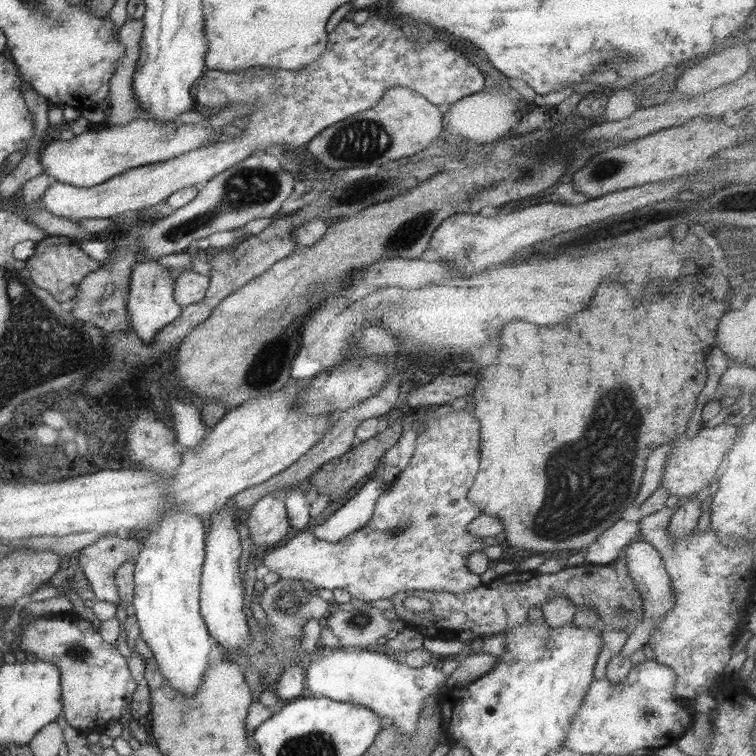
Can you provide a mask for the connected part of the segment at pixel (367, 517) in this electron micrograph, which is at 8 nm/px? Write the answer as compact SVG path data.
M380 478L368 481L335 515L316 526L313 536L334 544L363 528L372 519L377 497L390 489L392 484Z

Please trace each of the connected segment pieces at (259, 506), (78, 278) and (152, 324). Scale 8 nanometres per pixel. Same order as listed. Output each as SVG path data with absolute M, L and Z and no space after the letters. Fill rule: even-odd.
M287 490L262 496L254 504L248 516L248 528L254 547L268 548L281 544L289 533L290 526L286 522L287 509L285 494Z
M46 236L36 243L35 253L26 260L33 282L40 289L47 290L59 303L74 298L87 273L96 271L101 265L81 249L78 241L64 236Z
M144 256L138 258L138 262L132 266L128 296L129 322L131 330L138 334L142 342L152 343L154 336L171 322L174 322L183 312L176 300L174 300L175 280L172 278L172 270L166 270L160 266L158 260L146 260Z

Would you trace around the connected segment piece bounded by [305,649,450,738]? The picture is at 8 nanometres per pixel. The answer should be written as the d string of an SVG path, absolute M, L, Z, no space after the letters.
M342 649L337 652L328 650L318 650L317 653L309 657L305 668L305 686L310 692L310 696L326 696L330 700L338 702L354 703L356 705L366 705L371 711L382 718L385 722L392 722L398 727L398 731L402 733L402 737L412 737L416 727L418 727L418 719L420 719L420 711L424 707L424 701L428 697L437 695L440 688L447 686L448 677L441 669L436 668L436 660L422 668L412 668L401 659L391 659L388 655L368 650L346 650Z

